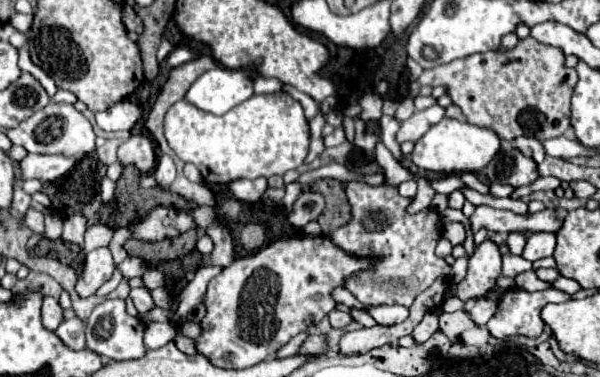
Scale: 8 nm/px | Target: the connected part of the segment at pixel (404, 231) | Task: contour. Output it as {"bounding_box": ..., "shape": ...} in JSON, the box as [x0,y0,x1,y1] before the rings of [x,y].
{"bounding_box":[327,181,451,307],"shape":[[[347,181],[345,185],[345,193],[351,205],[351,219],[345,227],[339,227],[331,233],[327,233],[327,237],[343,251],[357,255],[357,257],[373,257],[379,263],[375,263],[369,271],[361,271],[361,273],[353,273],[353,277],[345,279],[345,289],[349,289],[361,303],[373,303],[373,305],[405,305],[409,307],[415,297],[419,293],[423,293],[437,277],[447,277],[451,267],[447,265],[445,259],[439,259],[435,255],[435,247],[437,241],[441,239],[441,219],[439,213],[433,209],[423,209],[419,213],[407,213],[407,205],[413,201],[411,197],[401,197],[395,185],[367,185],[367,183],[359,183],[359,181]]]}

